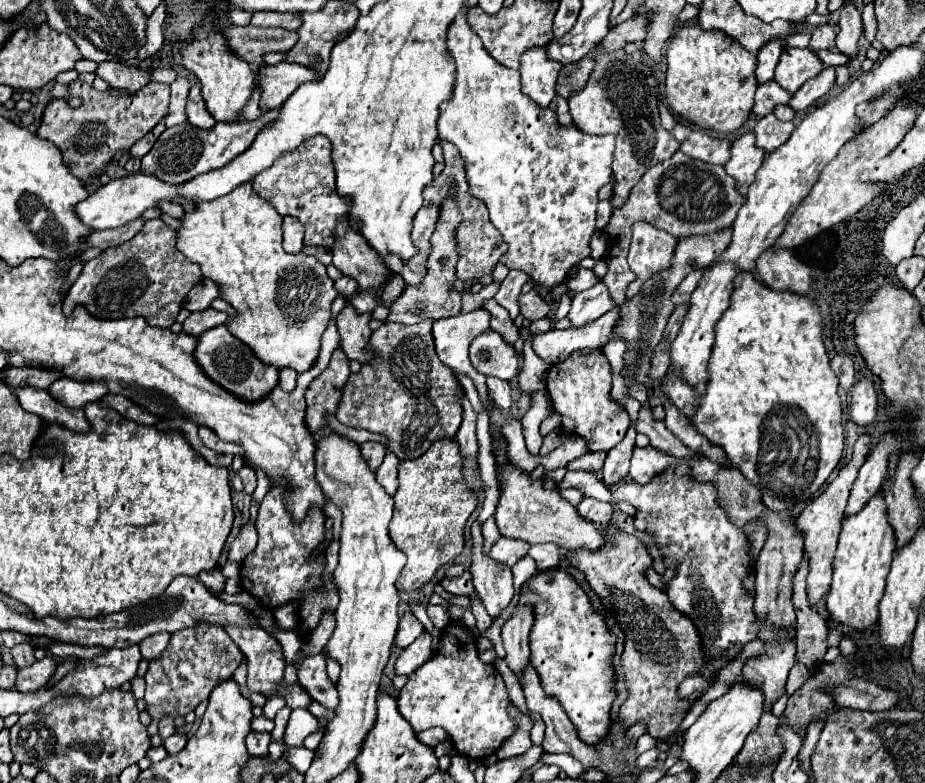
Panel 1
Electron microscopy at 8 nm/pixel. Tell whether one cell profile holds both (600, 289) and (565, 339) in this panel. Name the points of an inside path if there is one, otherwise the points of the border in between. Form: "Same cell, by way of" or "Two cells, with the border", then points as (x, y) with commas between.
Two cells, with the border (571, 327), (583, 328), (583, 326), (588, 326), (597, 318), (603, 317), (605, 312), (612, 310), (616, 305)

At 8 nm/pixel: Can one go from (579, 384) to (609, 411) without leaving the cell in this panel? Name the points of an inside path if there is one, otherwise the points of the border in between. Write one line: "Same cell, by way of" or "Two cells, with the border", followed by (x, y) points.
Same cell, by way of (591, 400)

